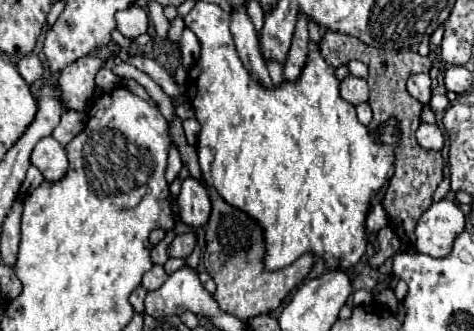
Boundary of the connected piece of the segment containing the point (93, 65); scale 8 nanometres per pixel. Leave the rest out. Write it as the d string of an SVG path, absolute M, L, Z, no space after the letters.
M83 56L77 62L69 64L59 78L63 102L71 110L87 110L95 90L95 74L103 68L105 60L99 56Z

